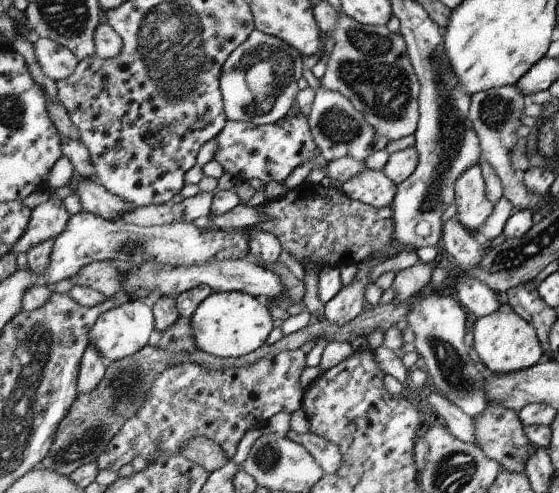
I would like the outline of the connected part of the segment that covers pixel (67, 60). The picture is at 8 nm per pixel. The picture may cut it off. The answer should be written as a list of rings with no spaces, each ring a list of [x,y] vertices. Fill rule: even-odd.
[[[39,38],[34,43],[34,53],[43,73],[56,82],[68,78],[81,60],[69,48],[49,38]]]

